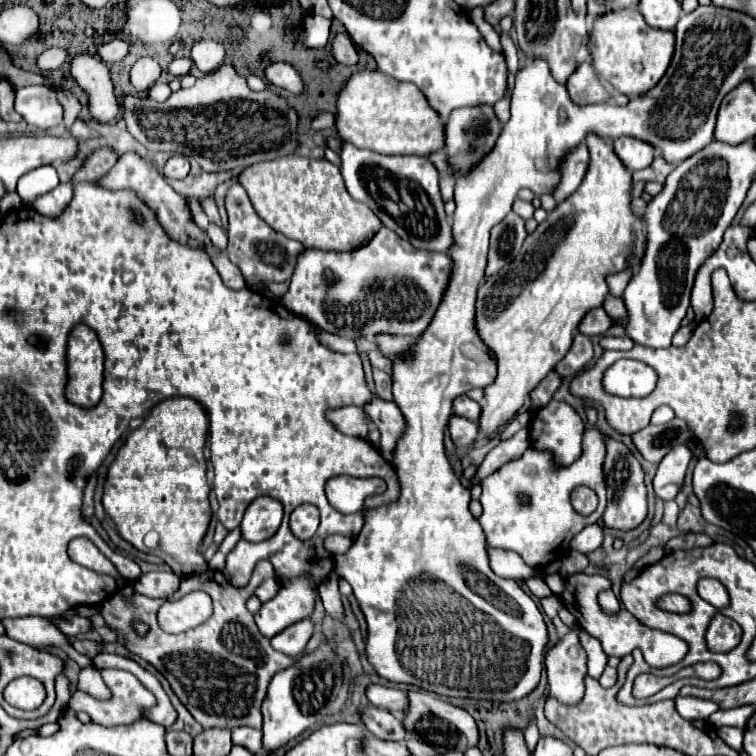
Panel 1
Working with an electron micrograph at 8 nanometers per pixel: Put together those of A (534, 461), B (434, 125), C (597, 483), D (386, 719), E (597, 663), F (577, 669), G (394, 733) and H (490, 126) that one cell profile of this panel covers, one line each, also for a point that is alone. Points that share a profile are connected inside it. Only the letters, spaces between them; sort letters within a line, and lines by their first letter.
A C
B
D G
E
F
H

